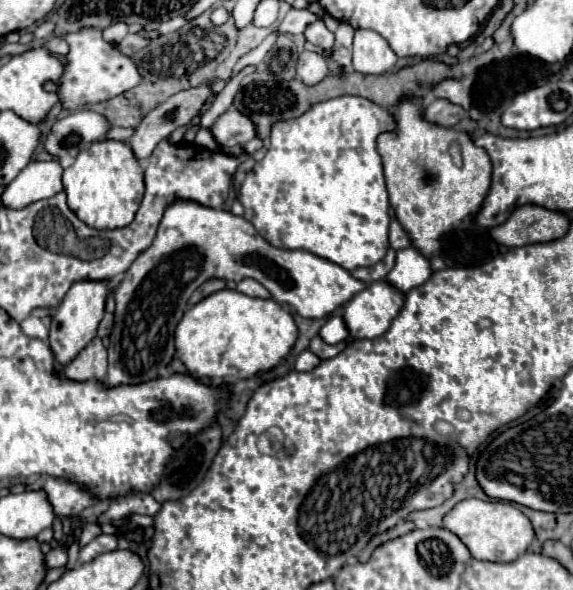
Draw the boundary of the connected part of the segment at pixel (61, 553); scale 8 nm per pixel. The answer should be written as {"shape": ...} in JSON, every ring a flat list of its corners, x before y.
{"shape":[[63,548,51,550,47,554,45,562,47,562,47,568,61,568,61,566,65,566,67,564,67,550,63,550]]}

